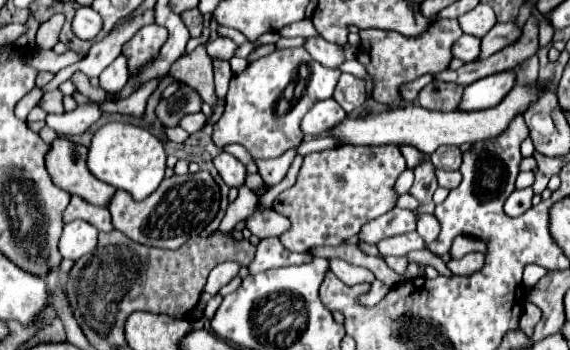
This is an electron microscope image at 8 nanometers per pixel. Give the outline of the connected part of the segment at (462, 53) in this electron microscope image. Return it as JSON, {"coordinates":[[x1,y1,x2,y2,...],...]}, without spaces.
{"coordinates":[[461,35,459,41,453,45,453,57,469,63,475,61,479,55,479,37,471,37,471,35]]}

